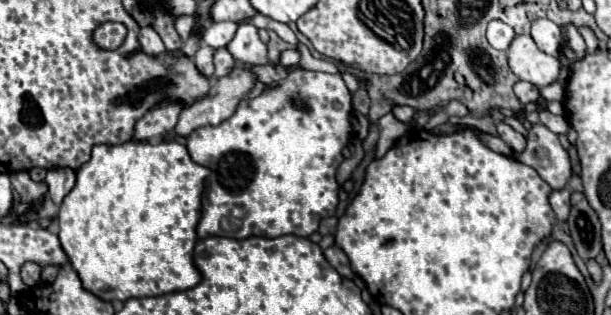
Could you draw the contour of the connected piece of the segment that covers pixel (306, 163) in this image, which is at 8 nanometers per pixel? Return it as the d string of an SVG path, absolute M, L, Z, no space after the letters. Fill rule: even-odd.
M295 67L289 71L289 75L281 81L273 81L267 83L263 93L253 97L253 99L243 99L237 105L237 111L223 121L217 127L199 127L197 131L193 131L187 137L187 151L191 155L191 159L203 167L207 167L211 173L207 177L209 189L207 189L207 207L203 207L203 215L201 221L197 225L197 235L203 239L207 235L225 235L231 239L245 239L249 235L267 235L267 237L279 237L279 235L297 235L297 237L309 237L311 233L315 233L319 229L319 221L323 217L331 217L337 211L337 203L339 203L339 183L337 183L337 167L343 161L343 149L349 145L349 135L353 135L353 123L351 123L351 111L349 111L349 89L345 85L345 81L341 79L341 75L329 75L329 73L317 73L317 71L307 71L301 67ZM303 101L305 107L297 107L295 103Z

